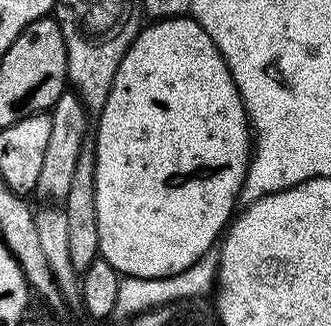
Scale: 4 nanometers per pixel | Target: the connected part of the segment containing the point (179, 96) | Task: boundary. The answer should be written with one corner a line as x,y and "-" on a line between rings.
191,16
170,17
148,23
141,28
136,40
132,42
128,53
114,75
110,95
104,104
104,110
98,114
100,126
95,126
94,144
96,146
96,206
98,207
98,235
100,236
100,257
109,261
116,272
125,277
169,277
186,271
209,252
212,244
225,232
226,226
233,220
232,208
238,205
240,188
244,185
244,176
248,173
250,160
250,122
244,109
238,87
230,75
224,56
218,51
214,39
206,35
204,28

